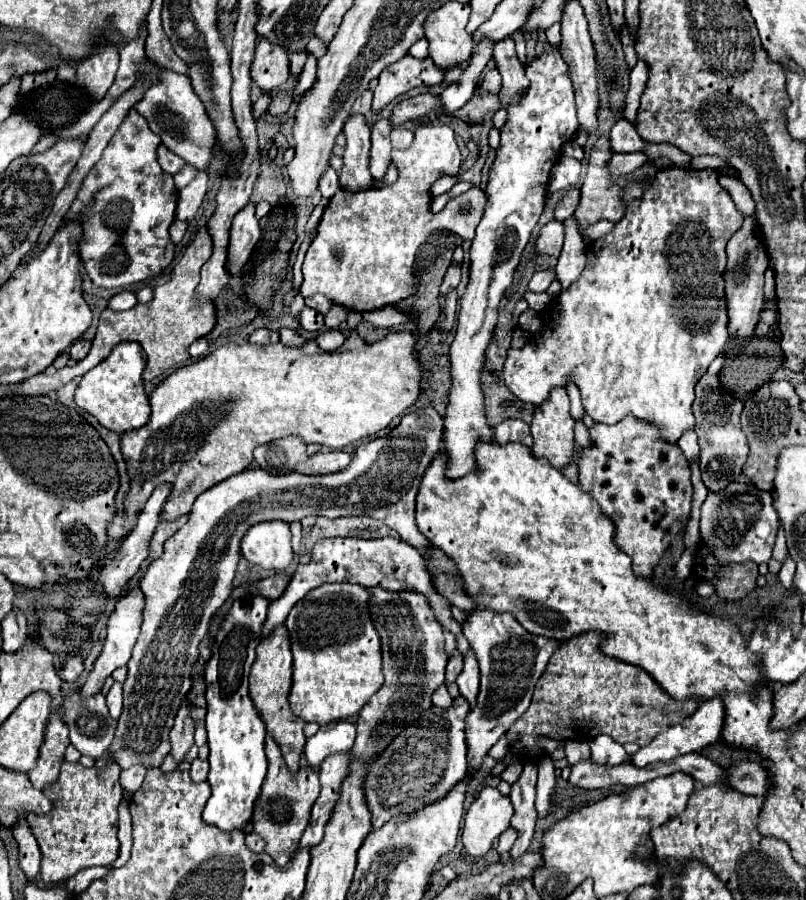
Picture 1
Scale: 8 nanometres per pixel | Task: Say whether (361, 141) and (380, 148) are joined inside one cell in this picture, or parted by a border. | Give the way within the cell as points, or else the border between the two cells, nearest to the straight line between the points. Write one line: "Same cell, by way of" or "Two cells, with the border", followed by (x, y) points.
Two cells, with the border (370, 125), (371, 149), (368, 169), (370, 175), (375, 180)

